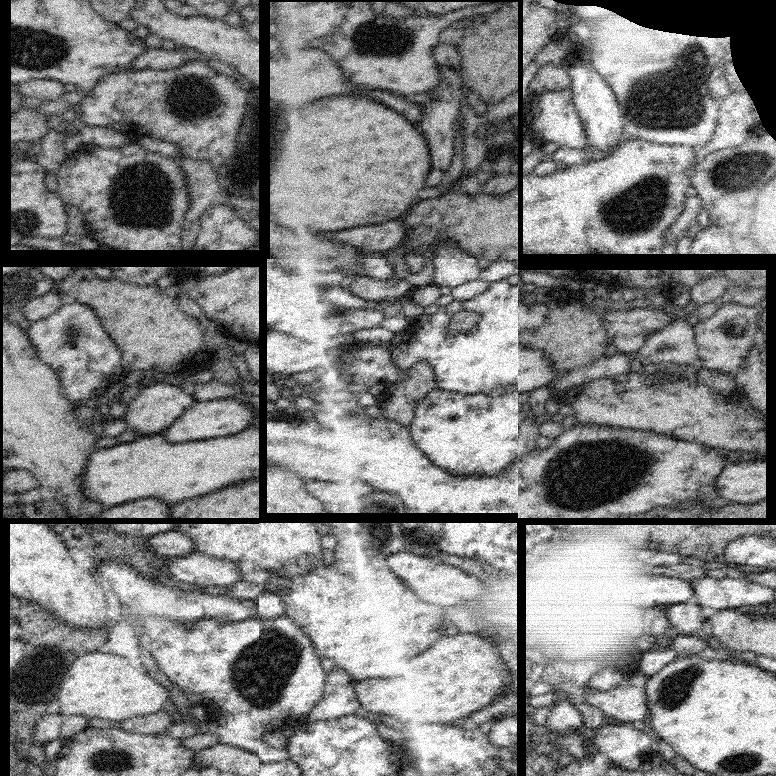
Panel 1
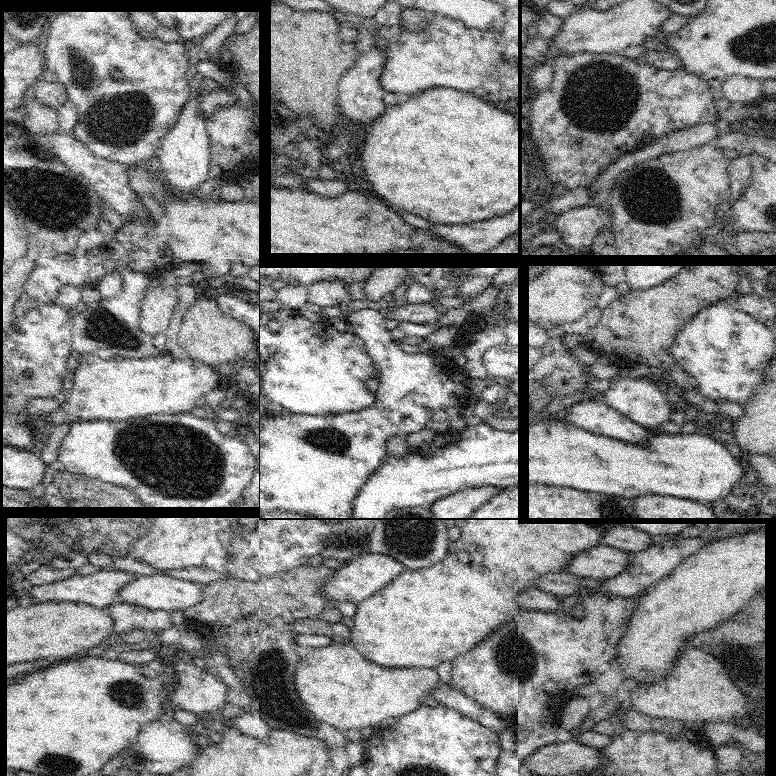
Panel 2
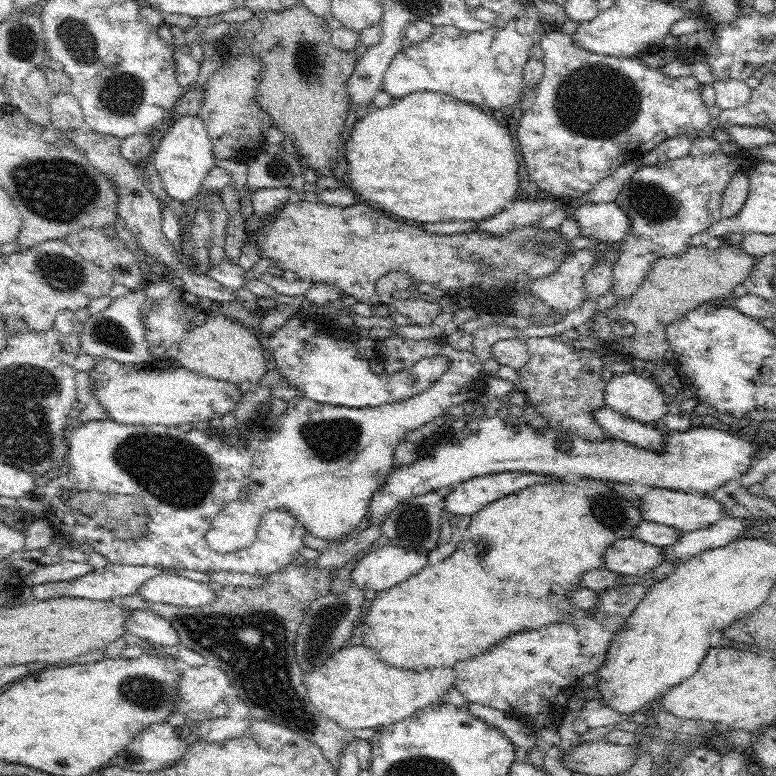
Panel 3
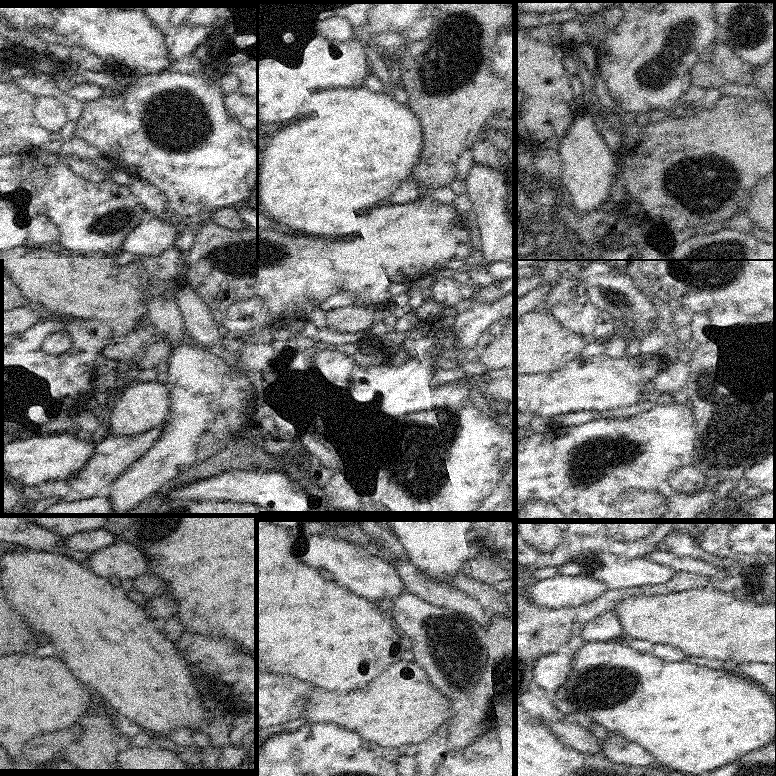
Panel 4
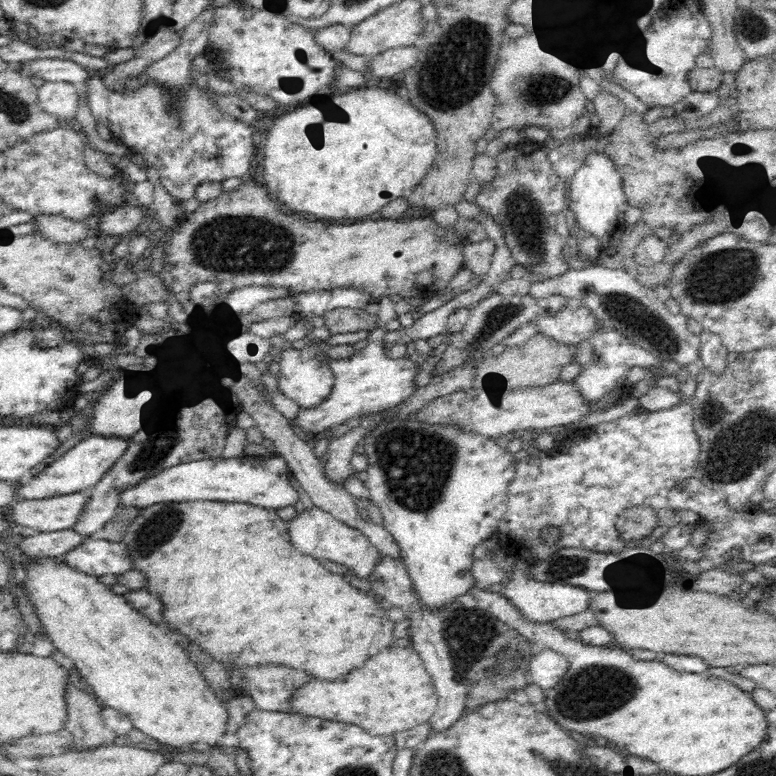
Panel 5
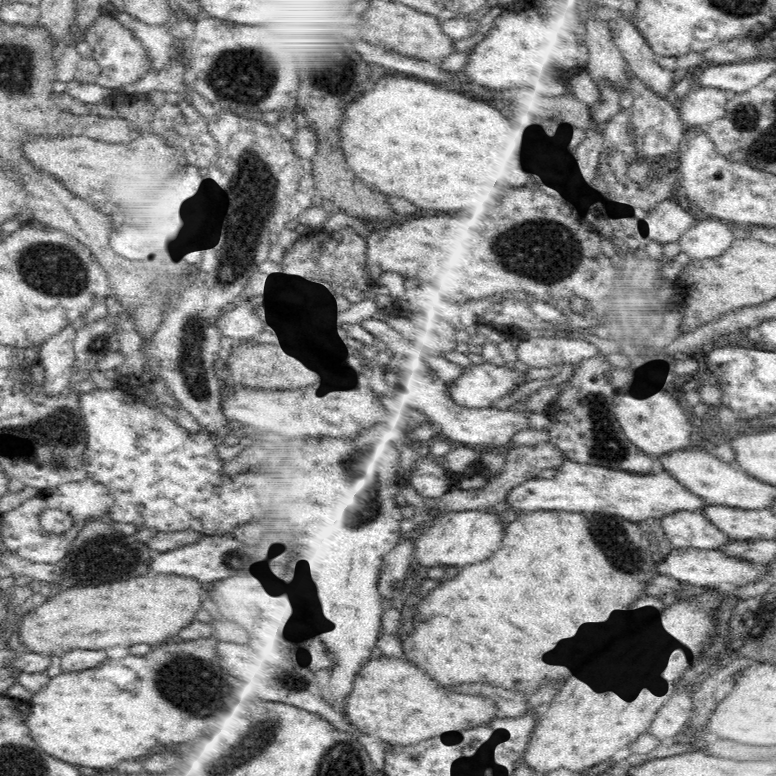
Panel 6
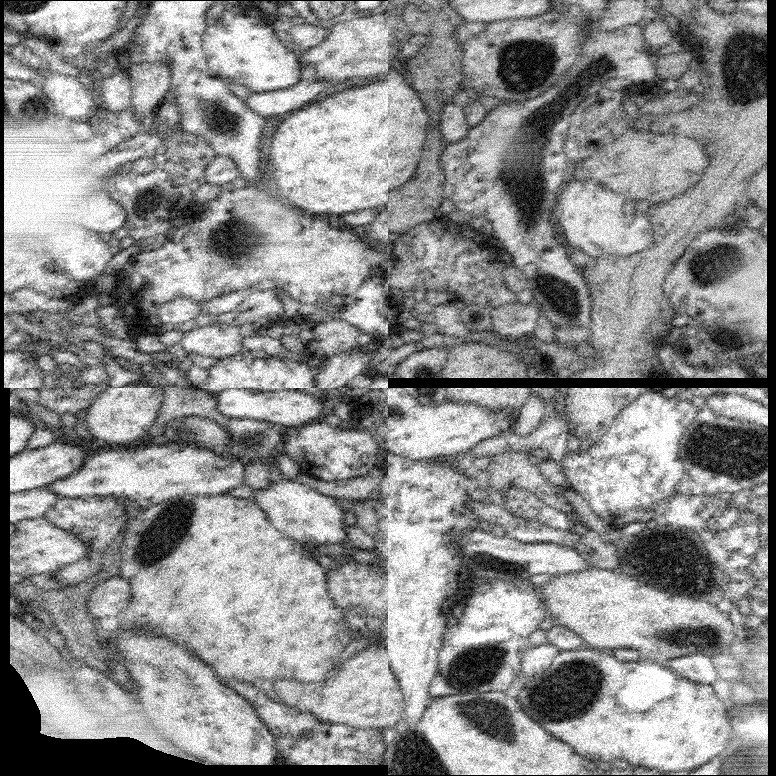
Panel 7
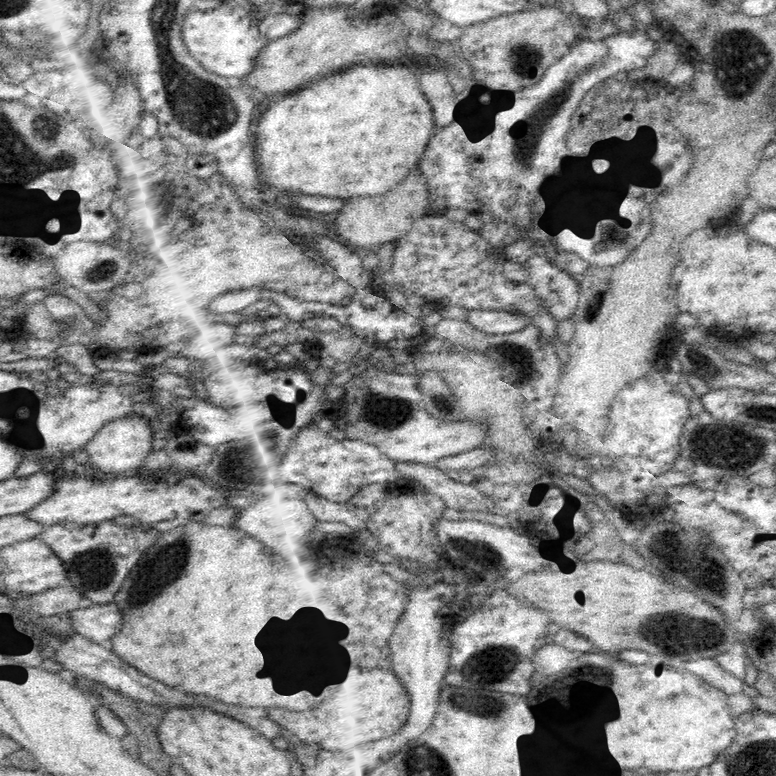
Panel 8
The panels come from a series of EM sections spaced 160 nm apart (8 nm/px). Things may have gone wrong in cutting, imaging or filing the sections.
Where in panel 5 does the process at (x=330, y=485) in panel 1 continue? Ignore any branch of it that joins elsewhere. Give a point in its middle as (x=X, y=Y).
(x=264, y=483)

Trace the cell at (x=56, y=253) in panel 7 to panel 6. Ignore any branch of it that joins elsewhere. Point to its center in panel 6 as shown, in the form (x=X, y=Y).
(x=704, y=240)

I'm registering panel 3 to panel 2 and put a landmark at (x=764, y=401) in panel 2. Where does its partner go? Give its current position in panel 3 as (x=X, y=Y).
(x=753, y=394)

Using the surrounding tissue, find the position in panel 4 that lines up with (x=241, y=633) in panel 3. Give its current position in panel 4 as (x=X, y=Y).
(x=529, y=628)

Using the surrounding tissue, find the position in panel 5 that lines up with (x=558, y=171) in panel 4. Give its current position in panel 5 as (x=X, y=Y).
(x=565, y=179)

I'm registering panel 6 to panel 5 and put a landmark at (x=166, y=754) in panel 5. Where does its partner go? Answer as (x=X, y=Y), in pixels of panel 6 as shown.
(x=605, y=761)

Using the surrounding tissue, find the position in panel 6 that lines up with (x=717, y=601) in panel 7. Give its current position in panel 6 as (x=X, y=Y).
(x=53, y=596)

